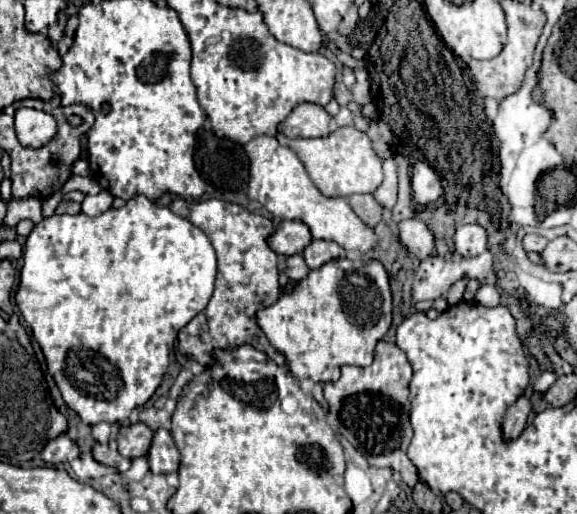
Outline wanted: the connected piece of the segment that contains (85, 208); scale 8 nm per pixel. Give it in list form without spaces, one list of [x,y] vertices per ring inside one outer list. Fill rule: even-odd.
[[[100,191],[94,197],[86,195],[86,199],[82,201],[82,213],[90,215],[90,217],[96,217],[96,215],[108,211],[112,207],[112,201],[114,201],[114,197],[108,191]]]

